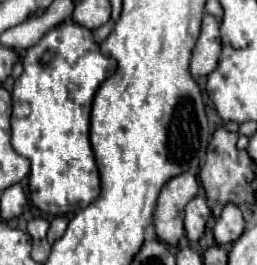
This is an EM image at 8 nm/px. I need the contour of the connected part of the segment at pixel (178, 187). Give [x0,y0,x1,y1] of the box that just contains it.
[153,172,199,246]

